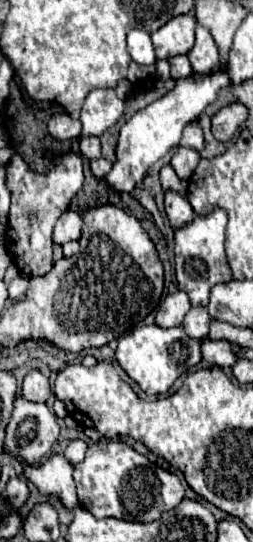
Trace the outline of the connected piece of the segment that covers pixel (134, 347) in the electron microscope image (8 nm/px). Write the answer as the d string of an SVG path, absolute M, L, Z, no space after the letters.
M154 324L122 336L116 346L116 360L146 394L164 394L180 374L188 372L202 360L202 352L200 342L190 338L182 326L160 328Z

